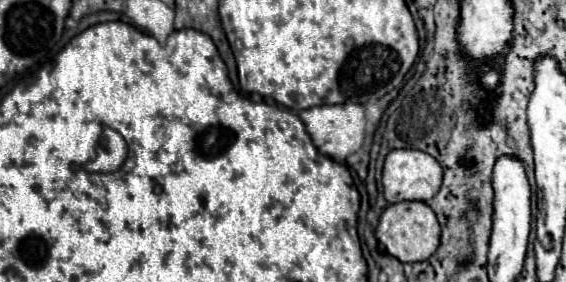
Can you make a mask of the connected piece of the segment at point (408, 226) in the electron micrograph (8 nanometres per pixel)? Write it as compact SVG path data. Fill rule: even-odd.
M399 202L399 204L387 206L387 210L381 214L379 226L375 230L377 240L399 262L427 260L439 246L439 234L441 234L441 228L435 218L435 212L425 202Z

